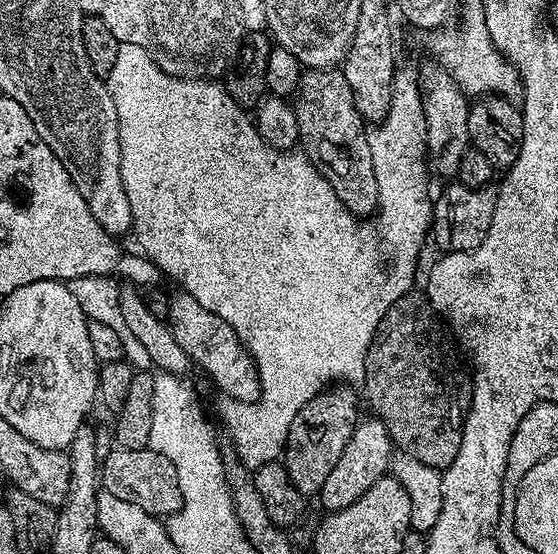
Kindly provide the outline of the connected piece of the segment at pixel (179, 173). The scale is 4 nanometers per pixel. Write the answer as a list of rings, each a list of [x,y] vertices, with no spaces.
[[[120,43],[119,55],[116,56],[115,67],[112,67],[109,75],[107,76],[107,84],[109,87],[109,94],[115,103],[115,111],[119,119],[119,147],[121,148],[121,174],[123,175],[123,191],[127,195],[127,203],[131,203],[131,215],[133,216],[133,227],[131,230],[132,236],[137,236],[137,241],[141,244],[141,249],[150,258],[148,259],[152,264],[157,265],[162,273],[170,281],[178,281],[180,288],[184,292],[189,293],[195,299],[199,299],[199,303],[203,303],[203,307],[207,307],[207,311],[211,311],[215,315],[219,315],[219,319],[223,319],[227,323],[231,323],[231,327],[235,331],[235,335],[239,335],[239,339],[244,343],[245,349],[251,355],[251,359],[257,368],[257,378],[261,384],[261,395],[259,403],[246,403],[244,401],[235,401],[232,399],[226,400],[225,406],[221,409],[221,417],[225,420],[227,428],[233,432],[233,445],[237,448],[237,453],[241,456],[241,461],[248,467],[256,467],[258,465],[265,465],[268,461],[278,460],[282,456],[285,448],[285,440],[289,434],[291,427],[291,419],[295,419],[295,415],[299,415],[299,411],[303,407],[303,403],[307,403],[311,399],[315,399],[315,395],[323,389],[330,388],[334,383],[353,383],[349,381],[357,381],[357,383],[364,382],[365,380],[365,356],[373,342],[373,336],[377,333],[377,324],[387,315],[389,308],[399,300],[403,294],[410,292],[414,288],[413,276],[417,273],[417,260],[421,257],[421,248],[424,247],[425,241],[427,245],[427,238],[431,233],[431,226],[433,223],[433,201],[431,200],[431,193],[429,197],[429,177],[431,178],[431,169],[427,164],[427,150],[425,147],[425,102],[423,94],[419,88],[418,82],[401,81],[402,79],[394,80],[393,82],[393,98],[391,99],[391,107],[387,111],[383,123],[376,126],[377,130],[372,130],[369,133],[369,142],[371,143],[371,163],[375,163],[375,183],[379,183],[379,199],[377,200],[377,211],[375,216],[366,223],[364,220],[358,219],[354,214],[347,212],[343,207],[343,203],[337,200],[335,191],[331,187],[331,183],[327,183],[325,176],[319,172],[314,165],[309,162],[309,158],[301,151],[278,151],[273,149],[267,142],[265,142],[254,124],[254,118],[239,103],[235,103],[235,99],[231,99],[231,95],[227,92],[224,84],[218,83],[213,79],[198,79],[195,77],[173,77],[169,73],[164,73],[155,60],[154,54],[148,53],[143,47],[135,47],[135,43]]]

